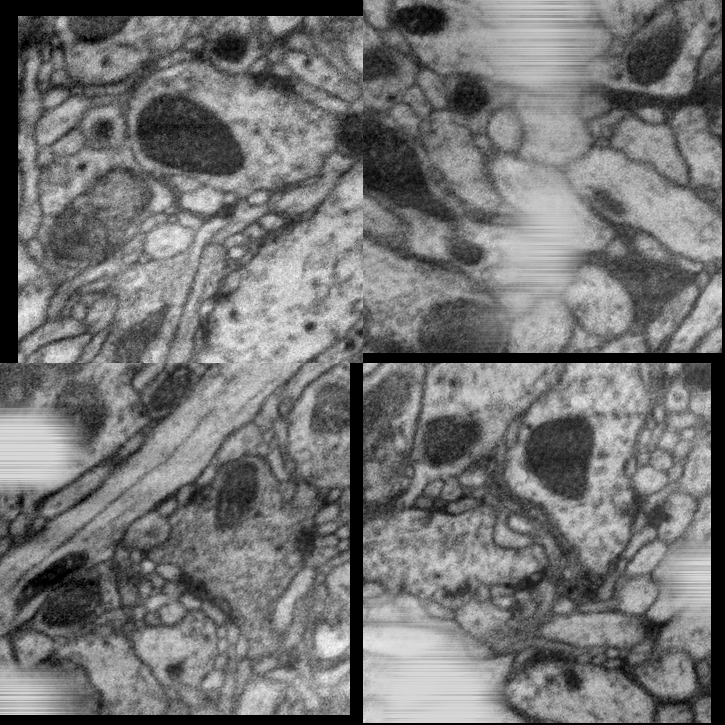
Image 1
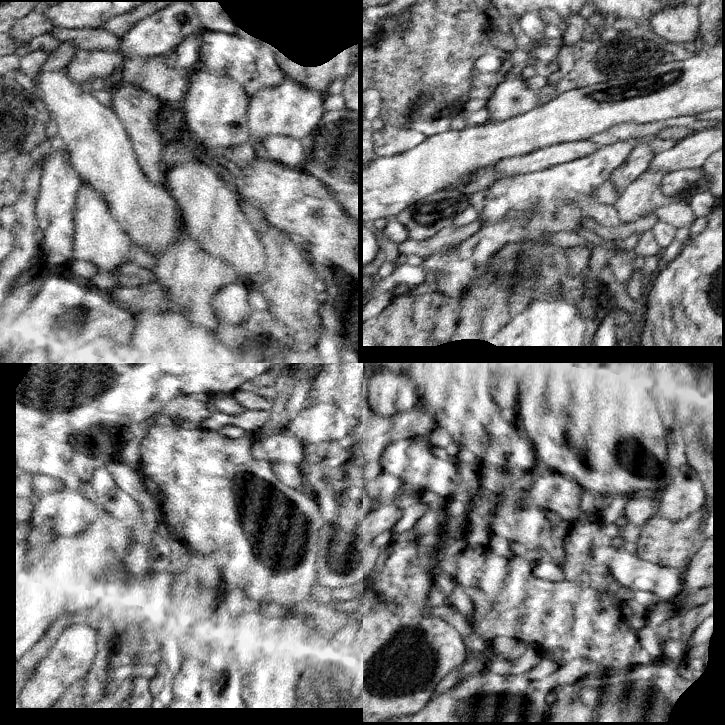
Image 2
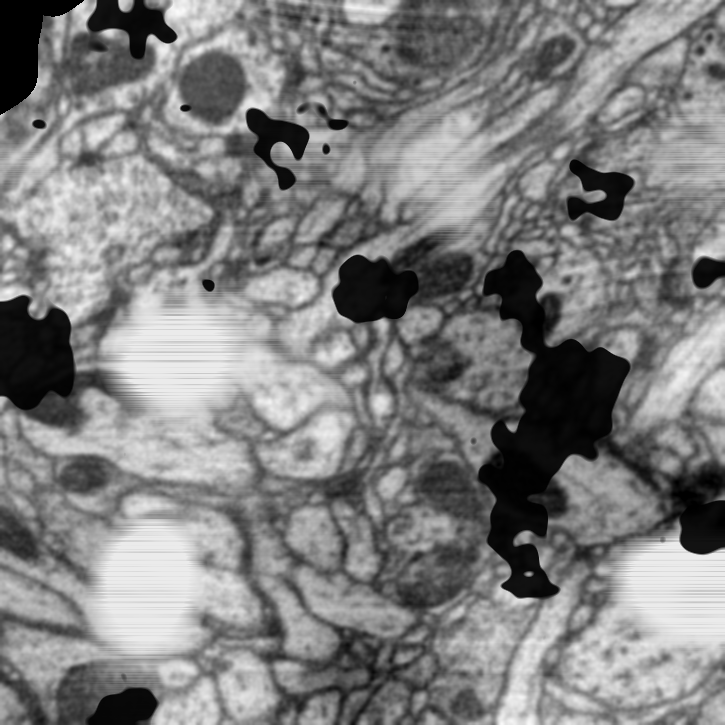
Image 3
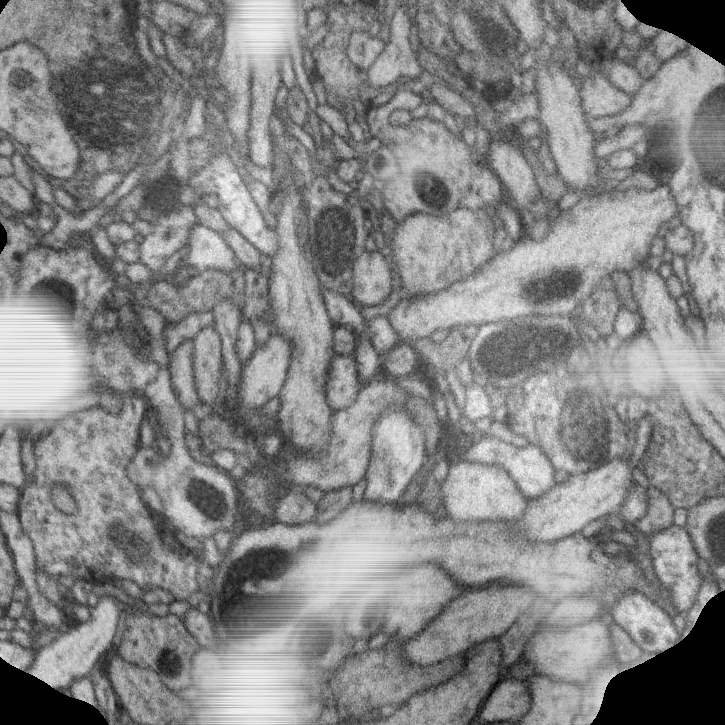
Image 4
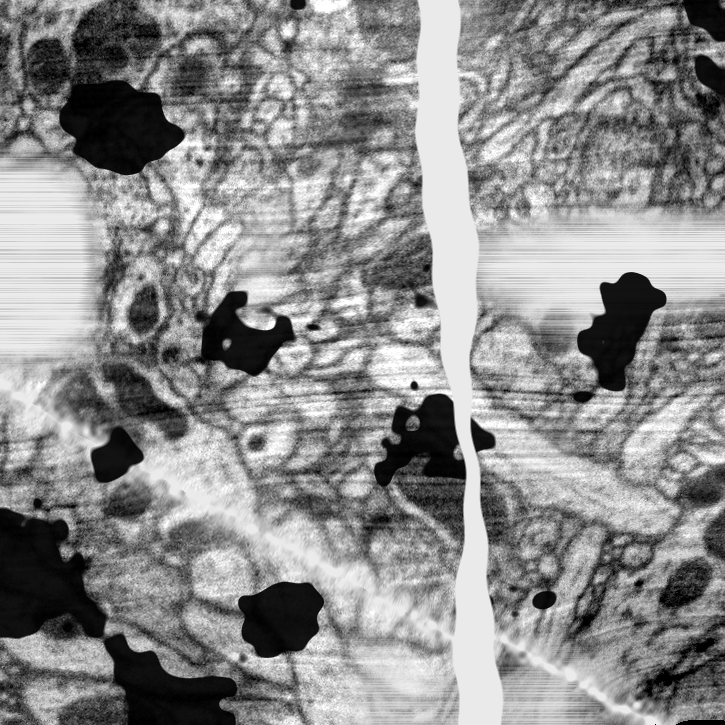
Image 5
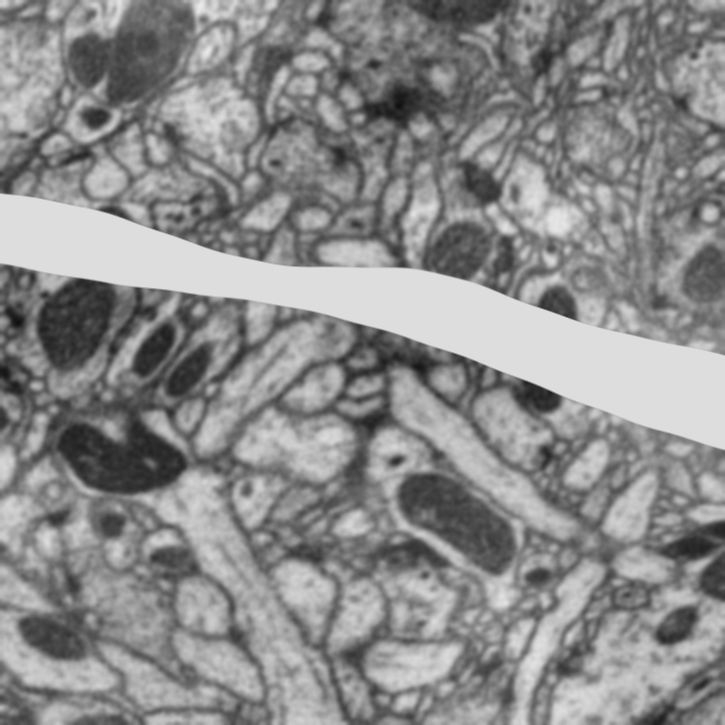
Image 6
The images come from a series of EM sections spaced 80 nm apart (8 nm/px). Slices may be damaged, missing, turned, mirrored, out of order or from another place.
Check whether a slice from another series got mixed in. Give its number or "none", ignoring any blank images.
none

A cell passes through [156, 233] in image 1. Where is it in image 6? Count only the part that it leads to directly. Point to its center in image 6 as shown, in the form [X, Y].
[518, 634]

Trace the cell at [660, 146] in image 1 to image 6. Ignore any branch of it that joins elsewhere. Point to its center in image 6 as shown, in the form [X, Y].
[310, 593]

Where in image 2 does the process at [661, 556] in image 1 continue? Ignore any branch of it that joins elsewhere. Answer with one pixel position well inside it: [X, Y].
[717, 165]

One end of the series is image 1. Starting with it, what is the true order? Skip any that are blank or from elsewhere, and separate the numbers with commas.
1, 2, 3, 4, 5, 6

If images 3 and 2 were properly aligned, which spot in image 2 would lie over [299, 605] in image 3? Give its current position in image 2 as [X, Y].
[136, 148]

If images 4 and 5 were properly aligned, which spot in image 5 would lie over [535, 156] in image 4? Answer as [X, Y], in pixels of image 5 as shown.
[638, 403]

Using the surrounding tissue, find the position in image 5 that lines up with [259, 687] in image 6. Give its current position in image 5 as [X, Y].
[289, 679]

